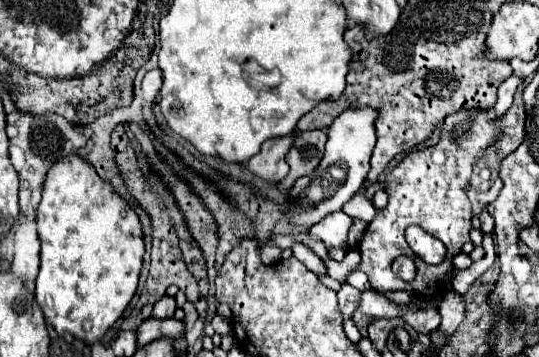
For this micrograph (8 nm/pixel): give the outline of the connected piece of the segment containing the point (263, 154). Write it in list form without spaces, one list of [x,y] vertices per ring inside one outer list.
[[[293,136],[267,140],[261,146],[261,152],[247,162],[247,170],[263,178],[265,182],[281,182],[289,172],[285,154],[289,152],[291,144],[293,144]]]

